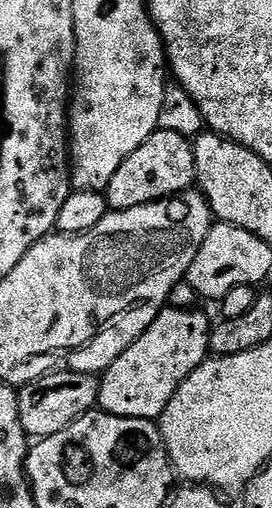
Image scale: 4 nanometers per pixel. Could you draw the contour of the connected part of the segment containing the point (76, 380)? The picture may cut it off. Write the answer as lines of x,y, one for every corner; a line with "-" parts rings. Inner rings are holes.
56,370
53,374
29,382
17,390
19,420
30,439
40,440
63,432
75,420
97,406
97,394
101,391
98,375
74,370

